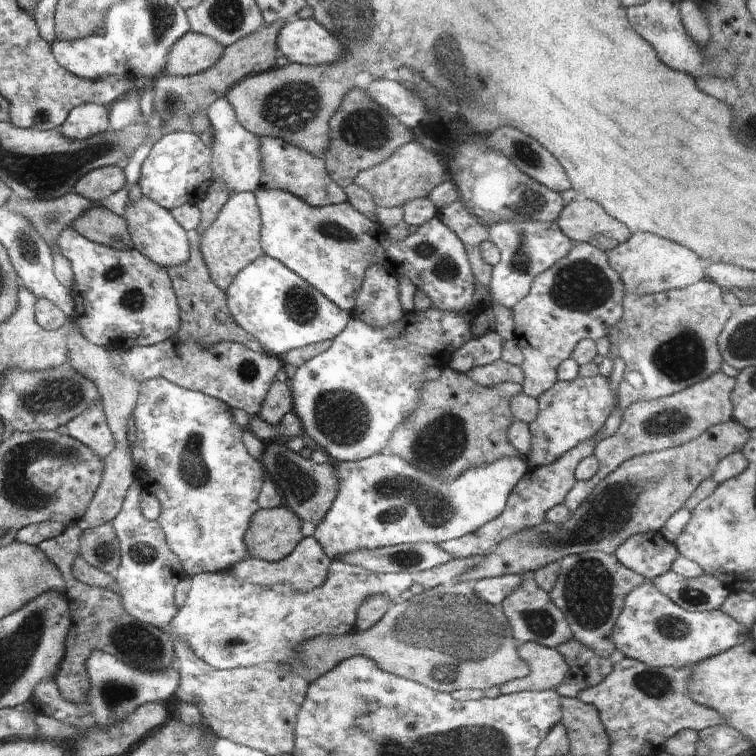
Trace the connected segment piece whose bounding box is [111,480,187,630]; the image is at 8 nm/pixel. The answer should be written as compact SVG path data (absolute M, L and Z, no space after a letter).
M135 480L124 497L120 512L111 522L121 552L120 566L114 577L118 582L124 610L144 624L167 630L178 612L174 602L175 584L187 574L178 556L170 550L164 530L160 528L158 521L146 520L142 514L139 500L142 491L140 484Z

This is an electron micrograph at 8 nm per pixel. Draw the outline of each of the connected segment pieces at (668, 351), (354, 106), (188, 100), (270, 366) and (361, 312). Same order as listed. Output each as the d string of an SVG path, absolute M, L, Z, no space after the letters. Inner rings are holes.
M706 278L686 288L639 295L626 292L622 301L622 318L608 333L609 342L618 348L625 370L618 392L618 405L624 408L634 401L661 399L702 382L721 370L723 358L719 334L732 314L733 307L724 302L724 291Z
M354 87L348 94L344 94L340 108L330 117L328 136L330 142L324 154L326 170L330 178L344 190L360 171L380 166L384 160L388 162L388 158L400 146L415 140L416 132L400 124L390 114L390 110L386 106L382 108L378 100L368 96L368 92Z
M285 22L265 24L250 36L227 46L218 62L208 70L186 76L172 76L165 72L160 74L154 84L153 110L155 118L159 120L161 134L176 131L194 133L191 117L206 115L208 107L221 96L224 97L225 93L242 79L272 69L279 54L276 38L284 24Z
M174 336L158 344L132 346L119 353L122 356L123 368L138 382L165 378L183 389L210 395L225 402L232 410L238 408L254 417L260 414L260 408L276 374L284 368L279 357L253 351L242 341L200 346L192 338L180 342L180 338Z
M372 262L366 270L366 276L364 276L362 286L356 295L356 302L351 316L360 318L362 322L366 322L370 326L388 326L388 324L398 322L403 315L404 312L398 298L396 273L389 271L386 266Z

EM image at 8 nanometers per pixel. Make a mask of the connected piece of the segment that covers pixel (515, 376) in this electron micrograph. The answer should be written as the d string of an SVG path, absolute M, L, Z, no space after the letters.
M501 358L492 362L492 364L472 368L466 374L474 384L480 384L480 386L494 386L494 384L502 384L504 382L512 382L520 384L520 386L524 384L522 368L504 362Z

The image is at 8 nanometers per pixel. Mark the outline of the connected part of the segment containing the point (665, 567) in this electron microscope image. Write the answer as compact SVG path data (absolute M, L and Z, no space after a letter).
M660 532L634 534L613 554L626 568L648 581L670 571L673 560L680 555L675 542L666 540Z

